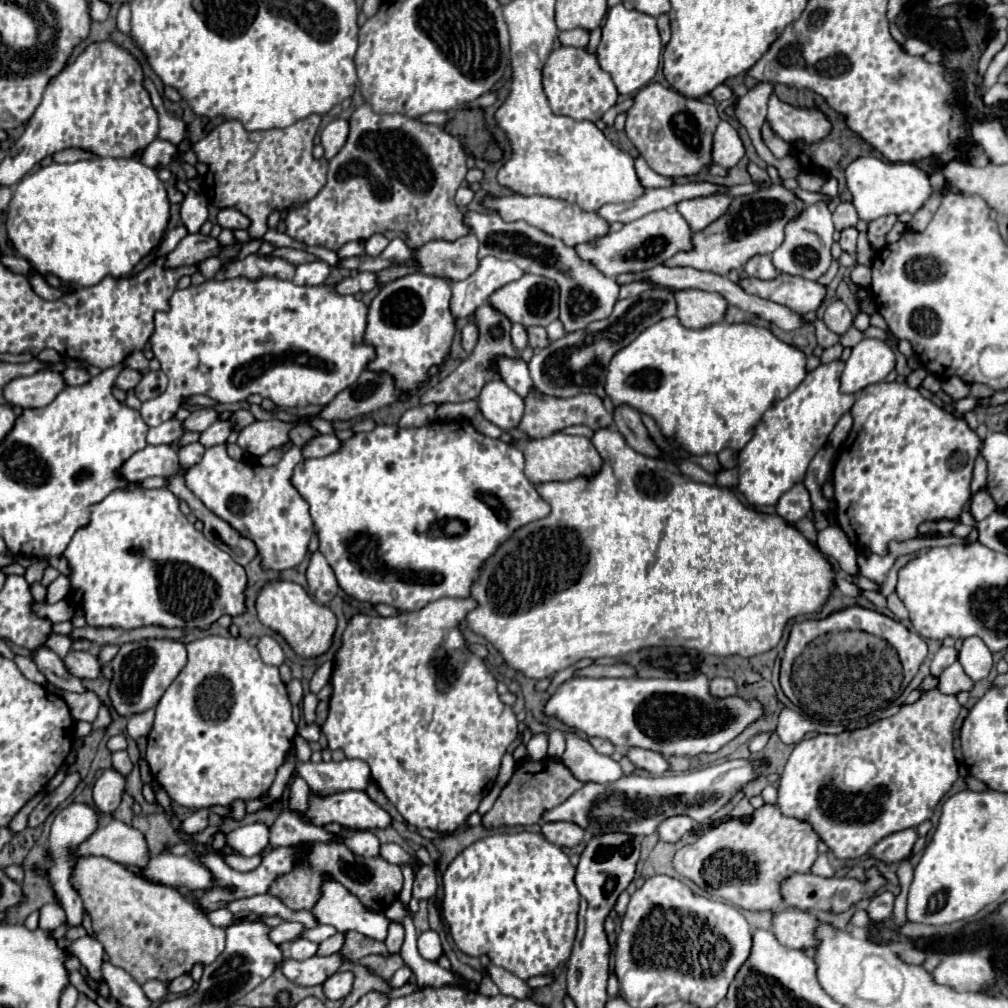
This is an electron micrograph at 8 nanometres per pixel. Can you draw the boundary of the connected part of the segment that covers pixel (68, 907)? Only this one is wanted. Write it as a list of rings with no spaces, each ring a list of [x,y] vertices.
[[[72,802],[70,806],[62,808],[52,822],[52,830],[50,830],[50,838],[48,838],[48,858],[52,862],[52,868],[48,870],[48,882],[66,912],[68,928],[82,926],[82,918],[84,918],[82,900],[80,900],[80,896],[76,896],[76,890],[72,888],[72,884],[68,884],[72,864],[76,862],[76,856],[72,856],[72,848],[76,848],[76,844],[84,842],[96,828],[98,828],[98,812],[94,808],[90,808],[86,804],[78,804],[78,802]]]

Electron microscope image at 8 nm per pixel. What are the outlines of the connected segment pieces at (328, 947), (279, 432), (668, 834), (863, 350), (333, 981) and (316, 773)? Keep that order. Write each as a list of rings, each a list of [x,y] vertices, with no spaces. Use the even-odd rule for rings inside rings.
[[[334,934],[332,938],[324,940],[320,946],[318,946],[318,952],[316,956],[330,956],[330,954],[336,954],[344,944],[344,936],[342,934]]]
[[[268,420],[268,422],[254,422],[250,426],[246,426],[240,434],[238,434],[238,440],[236,444],[252,454],[252,456],[262,456],[266,454],[270,448],[274,446],[282,446],[286,444],[290,438],[288,438],[288,430],[292,428],[294,424],[286,424],[286,422],[280,422],[280,420]]]
[[[674,816],[672,820],[664,820],[658,828],[658,836],[664,842],[680,842],[684,834],[688,834],[694,828],[694,822],[688,820],[688,816]]]
[[[864,338],[852,348],[852,354],[846,360],[840,392],[858,394],[866,386],[882,382],[894,370],[894,364],[896,356],[884,340]]]
[[[336,972],[322,984],[322,990],[328,1000],[346,998],[352,990],[352,972]]]
[[[364,760],[342,762],[298,762],[296,774],[302,776],[312,792],[344,792],[366,790],[372,782],[370,766]]]

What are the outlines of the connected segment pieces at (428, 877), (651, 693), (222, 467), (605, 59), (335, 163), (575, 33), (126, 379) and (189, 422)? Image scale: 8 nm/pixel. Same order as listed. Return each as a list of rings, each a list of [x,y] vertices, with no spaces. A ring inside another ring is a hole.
[[[422,866],[416,872],[414,886],[412,886],[412,898],[416,900],[430,900],[438,890],[438,878],[436,870],[430,866]]]
[[[696,676],[692,680],[668,678],[572,678],[560,684],[544,704],[544,714],[558,718],[562,724],[584,732],[588,738],[606,738],[620,748],[646,748],[664,756],[698,756],[702,752],[716,752],[732,738],[736,738],[748,724],[758,720],[764,710],[756,700],[746,702],[740,696],[716,700],[708,692],[708,678]]]
[[[212,446],[206,450],[202,462],[186,472],[186,484],[210,512],[220,516],[236,532],[254,542],[258,556],[262,558],[260,566],[264,570],[282,572],[296,568],[304,560],[308,542],[314,534],[308,504],[290,482],[292,470],[300,460],[302,454],[298,446],[292,446],[274,466],[232,460],[226,454],[226,446]]]
[[[622,4],[608,10],[608,18],[602,28],[602,40],[596,54],[600,60],[600,68],[612,76],[620,94],[632,94],[654,78],[660,64],[660,52],[662,42],[654,16],[628,10]]]
[[[362,104],[350,118],[350,134],[342,152],[330,160],[326,186],[316,194],[316,198],[288,212],[286,234],[306,246],[324,246],[334,252],[346,242],[364,242],[372,234],[384,234],[388,240],[404,238],[406,246],[412,250],[430,240],[454,242],[470,234],[470,228],[464,224],[464,214],[454,202],[454,194],[464,182],[466,172],[468,168],[462,144],[440,126],[428,126],[402,114],[376,114],[368,104]]]
[[[574,28],[574,30],[566,30],[560,32],[560,42],[562,46],[576,46],[576,48],[584,48],[588,44],[590,32],[584,28]]]
[[[124,368],[124,370],[116,376],[114,386],[118,386],[120,390],[132,390],[132,388],[140,382],[140,378],[142,378],[142,374],[140,374],[140,372],[130,370],[130,368]]]
[[[198,408],[198,410],[192,410],[190,416],[184,420],[182,430],[184,432],[204,432],[216,418],[218,418],[218,412],[214,408]]]

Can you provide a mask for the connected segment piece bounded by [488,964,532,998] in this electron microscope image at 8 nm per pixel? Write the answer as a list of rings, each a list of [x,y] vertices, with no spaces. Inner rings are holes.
[[[494,964],[488,966],[488,976],[490,980],[500,988],[502,994],[506,996],[514,996],[514,998],[530,998],[532,990],[528,988],[528,984],[516,976],[512,976],[508,970],[498,968]]]

